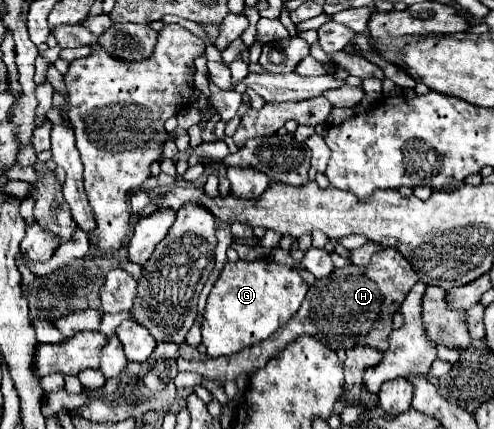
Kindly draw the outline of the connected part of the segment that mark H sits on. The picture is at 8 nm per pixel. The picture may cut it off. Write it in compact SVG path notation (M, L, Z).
M387 247L375 253L365 267L347 265L335 269L325 279L317 279L309 287L303 305L293 319L301 323L301 333L319 339L333 347L333 351L351 349L355 345L369 345L385 351L387 335L391 333L391 315L403 303L417 279L409 261L397 249Z

